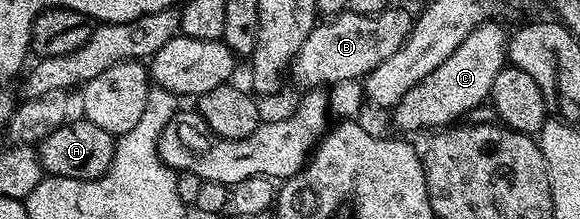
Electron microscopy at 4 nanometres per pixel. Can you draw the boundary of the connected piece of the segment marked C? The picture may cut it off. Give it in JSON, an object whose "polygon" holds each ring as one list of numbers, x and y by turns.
{"polygon":[[492,20,480,24,469,36,465,36,465,40,461,40,461,44,455,49,453,56,449,56,449,60,445,60,445,64,441,64,441,68,433,68,433,72,429,72,429,76,425,76,425,80,421,80,416,86,409,88,409,92,405,92,405,96,401,96,401,100,393,108,395,130,396,128,399,130,431,130,434,126,447,128,458,123,459,117,467,116,471,110,490,99,493,80,497,80,497,76,503,71,504,66,508,65,509,30,508,27,498,26,497,23,498,21]]}

